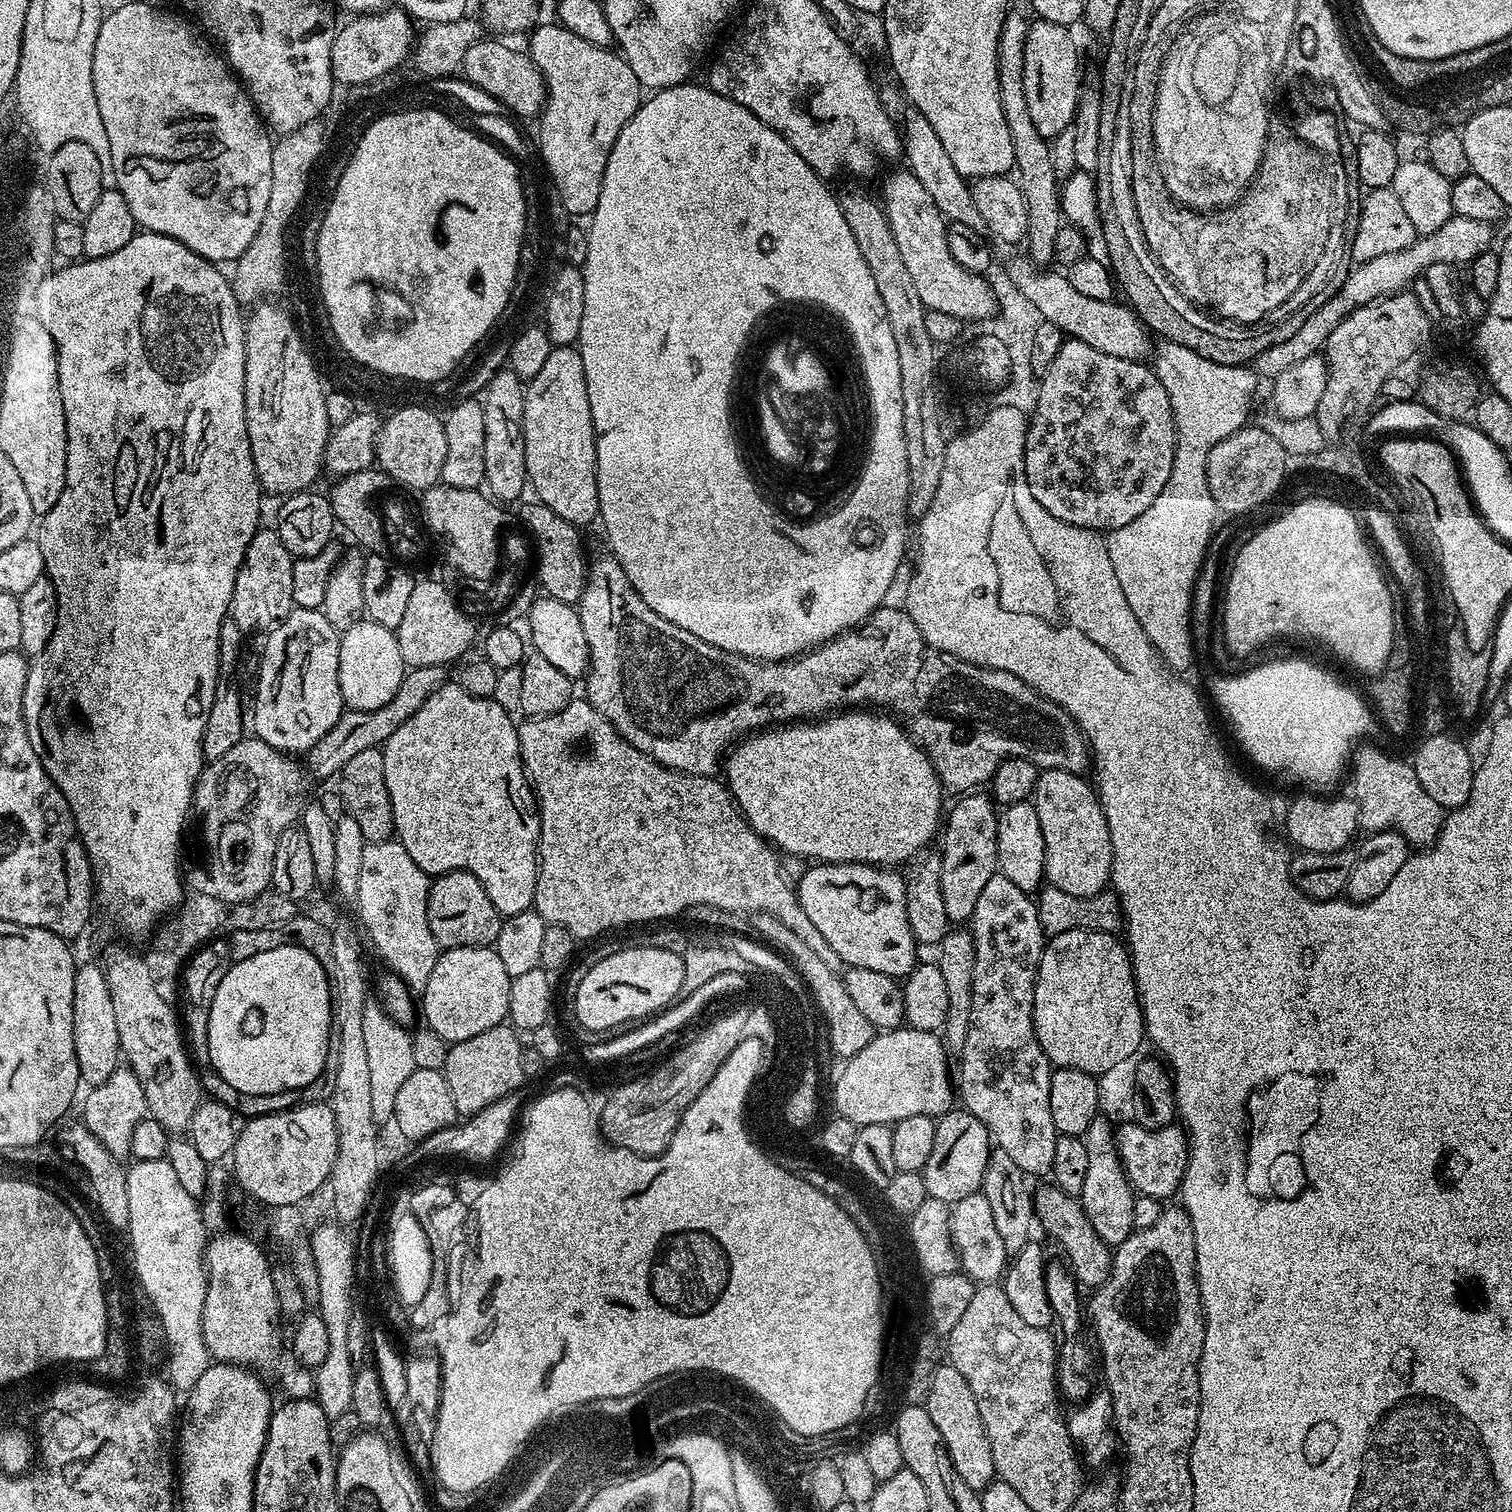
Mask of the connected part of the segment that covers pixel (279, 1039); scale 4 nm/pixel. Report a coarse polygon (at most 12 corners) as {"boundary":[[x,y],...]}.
{"boundary":[[297,945],[231,965],[209,1061],[234,1090],[329,1063],[328,976]]}

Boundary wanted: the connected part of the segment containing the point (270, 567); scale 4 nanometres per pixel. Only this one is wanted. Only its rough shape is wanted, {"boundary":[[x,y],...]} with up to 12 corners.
{"boundary":[[275,527],[250,540],[230,618],[245,634],[292,611],[293,555]]}

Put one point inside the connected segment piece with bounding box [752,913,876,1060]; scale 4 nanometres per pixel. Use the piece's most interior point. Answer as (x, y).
(847, 1030)

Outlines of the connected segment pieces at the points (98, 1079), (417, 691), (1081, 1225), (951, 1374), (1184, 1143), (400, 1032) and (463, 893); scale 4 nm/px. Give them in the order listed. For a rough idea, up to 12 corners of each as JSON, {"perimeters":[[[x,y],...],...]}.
{"perimeters":[[[99,963],[74,978],[74,1054],[85,1085],[121,1067],[118,1022]],[[438,666],[405,671],[386,706],[345,710],[316,743],[317,778],[383,746],[446,680]],[[1051,1182],[1032,1205],[1088,1290],[1106,1282],[1113,1249],[1079,1199]],[[944,1362],[926,1407],[962,1482],[997,1479],[970,1382]],[[1179,1123],[1119,1125],[1116,1149],[1139,1195],[1179,1193],[1188,1138]],[[379,1006],[362,1018],[373,1118],[391,1121],[416,1069],[412,1032]],[[474,874],[428,885],[441,949],[495,945],[502,917]]]}

